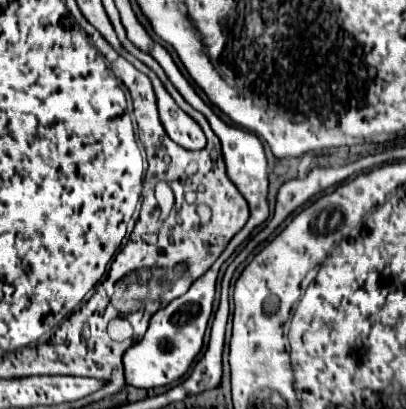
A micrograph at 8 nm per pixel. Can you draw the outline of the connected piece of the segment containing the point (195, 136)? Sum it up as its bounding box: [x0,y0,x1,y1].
[132,60,206,150]

